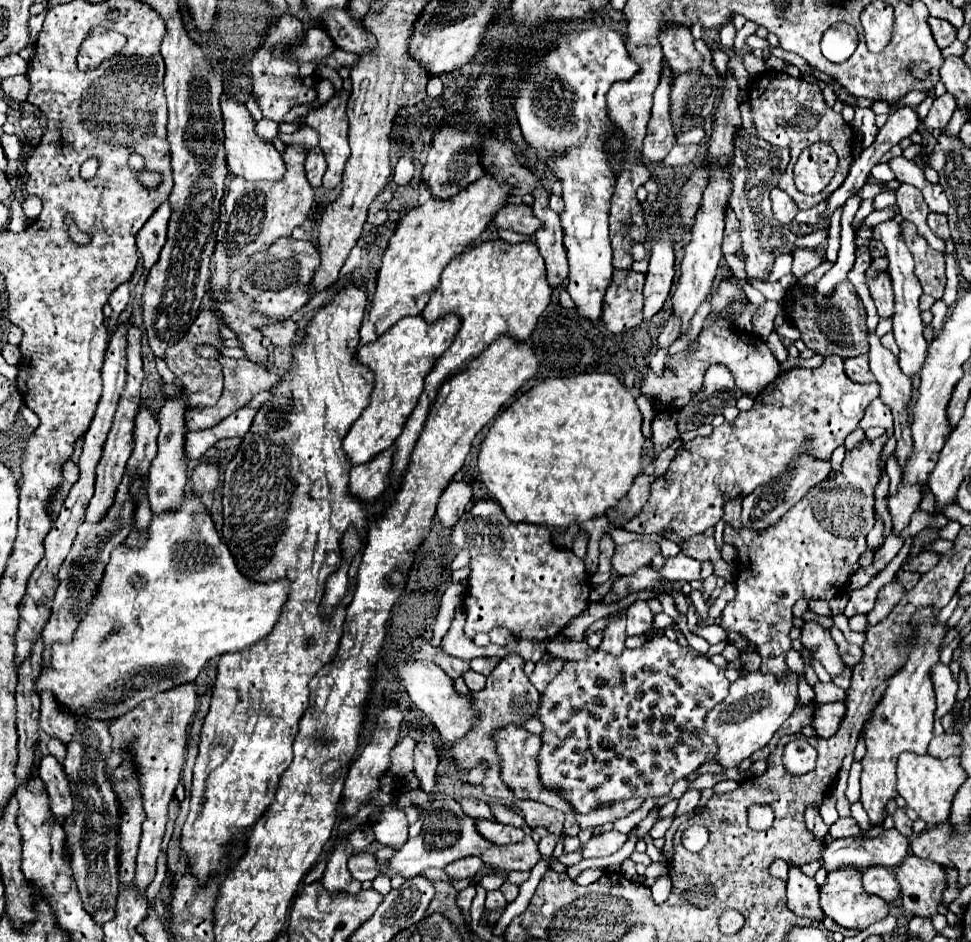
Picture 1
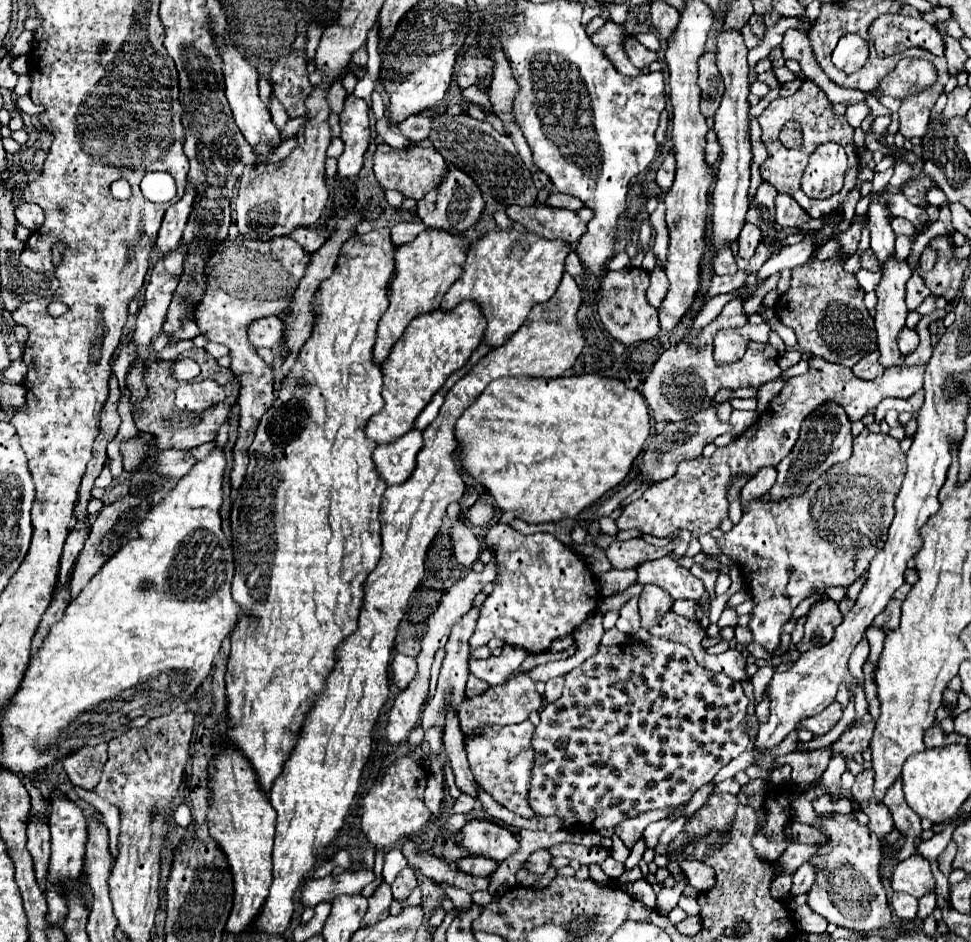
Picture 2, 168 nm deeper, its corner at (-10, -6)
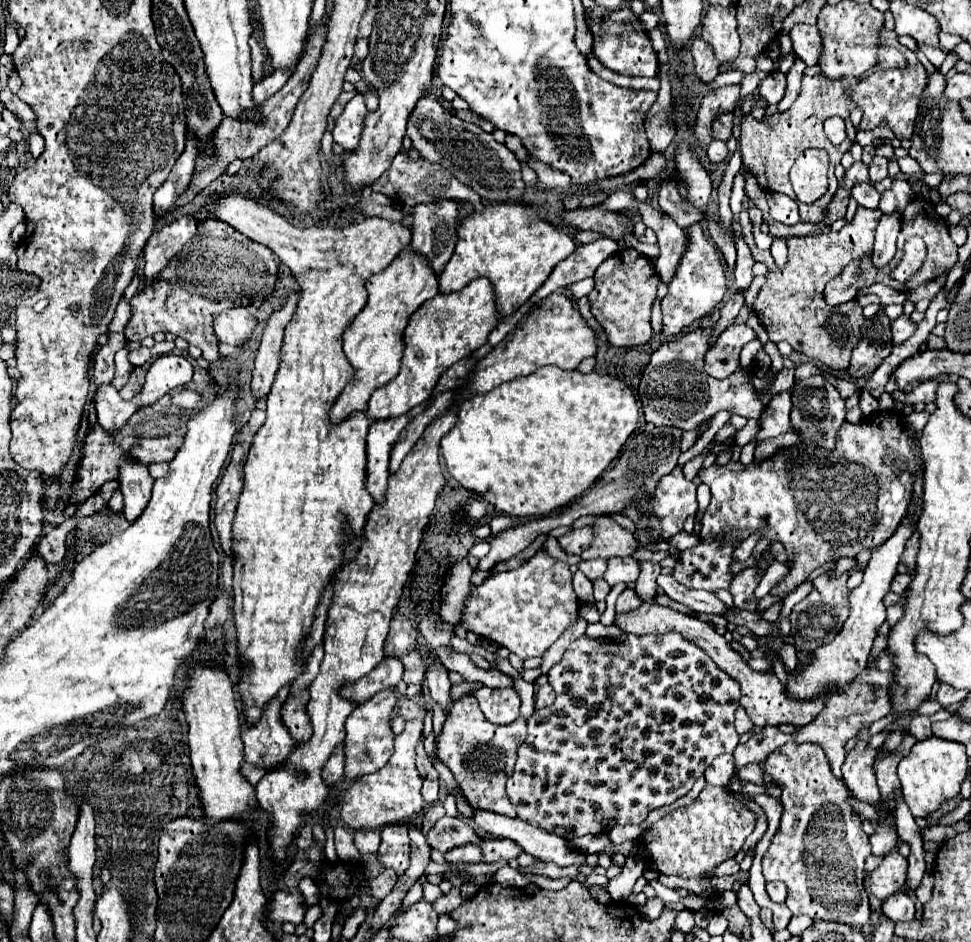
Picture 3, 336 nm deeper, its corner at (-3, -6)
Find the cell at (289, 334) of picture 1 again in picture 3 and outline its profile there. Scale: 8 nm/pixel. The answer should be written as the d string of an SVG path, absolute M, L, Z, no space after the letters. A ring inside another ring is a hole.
M245 307L229 309L227 313L221 313L215 317L215 335L221 343L229 345L245 345L253 337L253 329L257 327L257 319L247 313Z

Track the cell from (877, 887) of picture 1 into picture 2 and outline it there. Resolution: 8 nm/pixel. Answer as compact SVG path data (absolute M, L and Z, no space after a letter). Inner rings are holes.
M894 893L894 913L902 921L912 921L918 911L918 899L906 893Z

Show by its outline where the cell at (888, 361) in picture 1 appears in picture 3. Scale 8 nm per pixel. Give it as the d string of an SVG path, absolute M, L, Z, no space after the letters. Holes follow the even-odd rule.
M891 215L891 217L881 217L875 233L875 247L871 253L871 261L877 269L883 269L889 265L889 261L895 257L895 243L897 235L901 231L901 217Z

